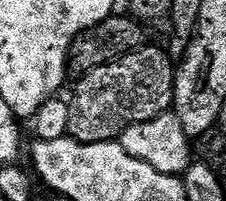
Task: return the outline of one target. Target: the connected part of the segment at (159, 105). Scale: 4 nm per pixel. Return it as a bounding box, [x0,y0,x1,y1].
[68,47,176,143]

